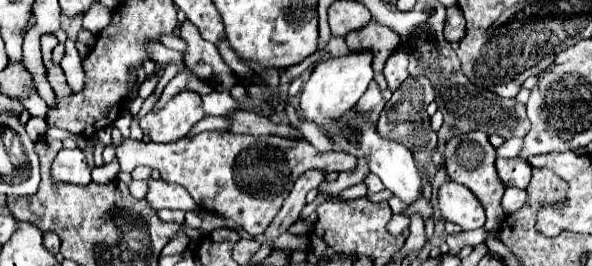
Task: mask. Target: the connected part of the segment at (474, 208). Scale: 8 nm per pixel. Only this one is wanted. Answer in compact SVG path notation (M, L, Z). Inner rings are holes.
M445 182L439 186L437 204L441 216L449 222L459 224L463 230L481 228L485 222L485 210L477 196L457 182Z

